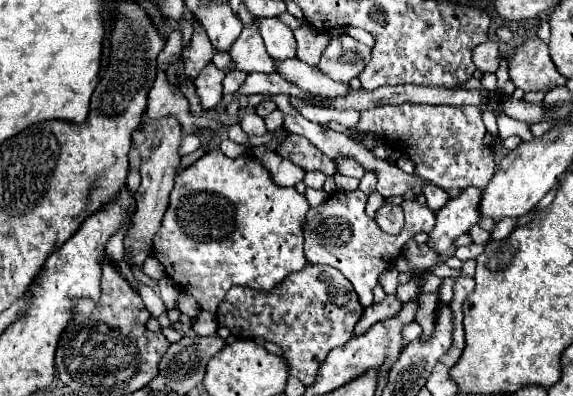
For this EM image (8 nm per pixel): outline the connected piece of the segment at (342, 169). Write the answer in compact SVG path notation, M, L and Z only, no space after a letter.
M338 159L336 165L338 165L338 173L354 177L354 179L362 179L366 173L364 167L360 167L360 163L356 163L354 159Z

